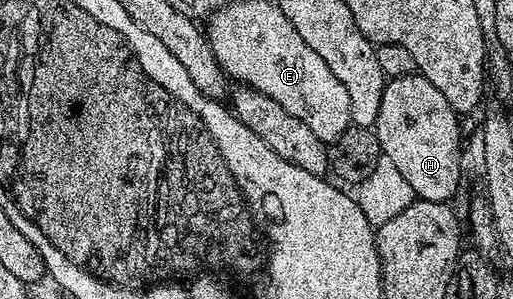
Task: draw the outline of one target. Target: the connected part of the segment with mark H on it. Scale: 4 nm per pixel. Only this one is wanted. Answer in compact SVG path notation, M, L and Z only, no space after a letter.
M405 75L399 79L391 79L384 89L384 97L380 101L380 117L376 117L373 132L378 136L385 159L392 161L396 169L404 176L404 181L412 185L418 199L450 201L462 183L462 147L458 142L462 139L462 131L458 128L459 112L448 105L444 93L432 85L423 75Z

